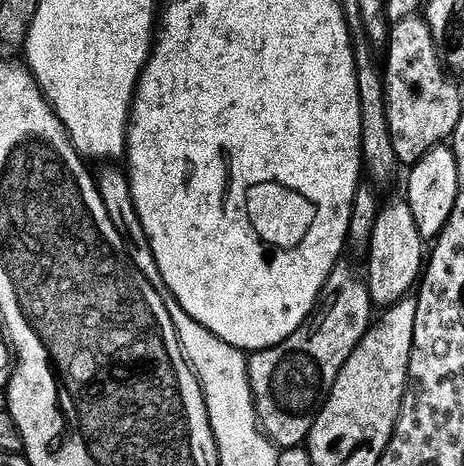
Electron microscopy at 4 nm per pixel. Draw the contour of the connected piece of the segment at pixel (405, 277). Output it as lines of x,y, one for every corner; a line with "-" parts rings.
386,202
382,206
376,217
375,229
372,230
367,258
369,269
365,272
365,280
369,296
376,306
390,307
416,288
427,261
427,243
421,238
408,202

